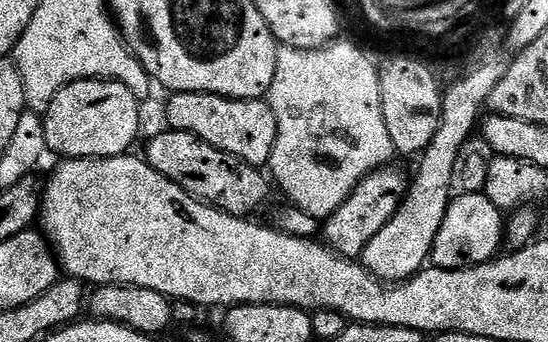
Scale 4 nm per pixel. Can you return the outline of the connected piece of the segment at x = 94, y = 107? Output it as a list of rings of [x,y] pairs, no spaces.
[[[86,78],[80,82],[71,82],[68,86],[63,86],[53,96],[53,100],[49,104],[49,108],[43,114],[43,123],[45,124],[45,140],[47,141],[48,151],[52,155],[63,154],[64,159],[68,158],[115,158],[118,154],[128,153],[135,142],[135,137],[139,134],[139,106],[140,99],[133,96],[133,92],[129,92],[129,88],[125,88],[125,84],[120,82],[108,82],[102,78]]]

